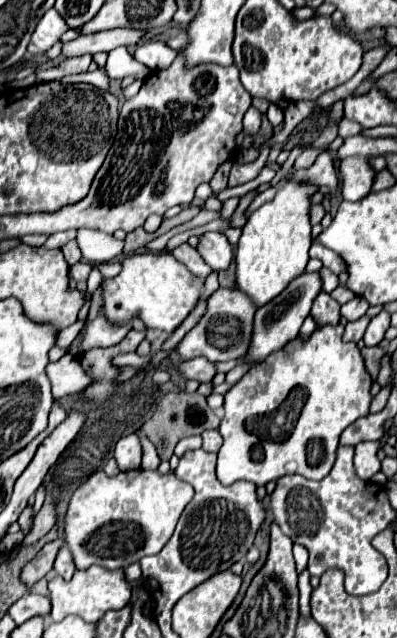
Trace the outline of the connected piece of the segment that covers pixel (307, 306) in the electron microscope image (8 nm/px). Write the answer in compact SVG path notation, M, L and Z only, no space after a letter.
M305 272L297 278L293 278L293 282L289 282L289 286L285 288L285 294L279 294L277 298L273 298L273 302L267 302L265 306L261 306L255 314L255 330L253 330L253 342L249 348L249 354L245 358L257 358L257 362L261 362L263 358L267 358L269 354L281 350L285 344L289 344L303 320L309 316L311 312L311 304L317 298L317 294L321 292L323 282L319 272Z

